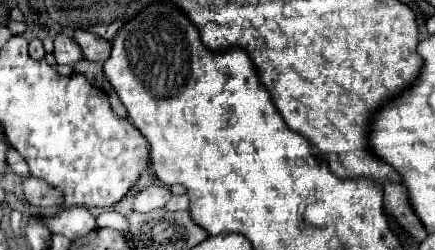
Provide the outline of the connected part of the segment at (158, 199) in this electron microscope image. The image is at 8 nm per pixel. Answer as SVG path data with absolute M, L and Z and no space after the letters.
M151 186L147 190L141 190L137 196L135 196L135 202L133 202L133 208L137 212L151 212L155 208L165 208L165 204L173 198L173 192L171 188L167 186Z

